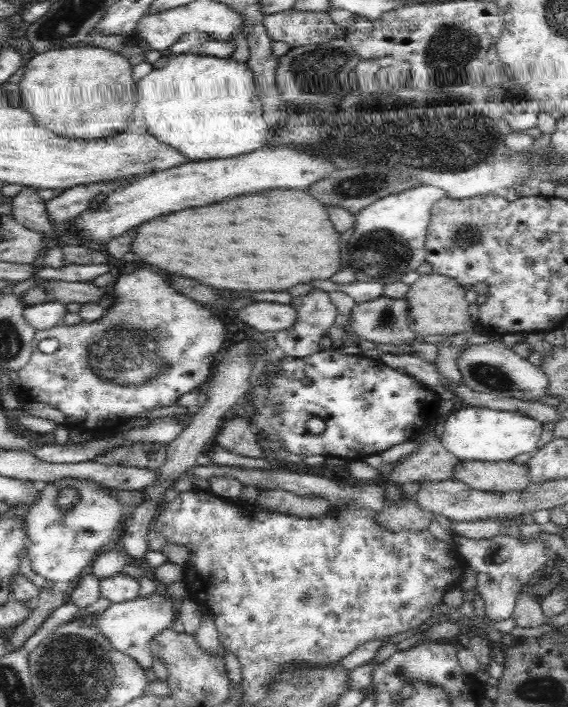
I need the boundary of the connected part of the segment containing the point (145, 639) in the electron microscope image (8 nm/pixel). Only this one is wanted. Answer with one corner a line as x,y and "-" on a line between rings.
157,591
148,598
136,597
126,602
110,603
102,612
89,613
86,617
92,619
92,623
105,635
112,647
136,659
142,668
152,669
154,664
150,661
149,642
156,634
172,626
172,604
168,598
158,596

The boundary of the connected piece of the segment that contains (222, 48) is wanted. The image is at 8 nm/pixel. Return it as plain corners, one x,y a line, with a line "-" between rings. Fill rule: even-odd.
186,33
169,48
174,54
199,54
208,57
232,59
238,48
232,40
218,41
203,33

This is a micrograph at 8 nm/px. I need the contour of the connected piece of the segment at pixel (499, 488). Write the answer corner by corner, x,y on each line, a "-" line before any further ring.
460,461
454,464
450,479
465,483
469,488
488,493
508,493
510,490
526,490
531,485
529,464
513,464
511,461
484,462
484,461

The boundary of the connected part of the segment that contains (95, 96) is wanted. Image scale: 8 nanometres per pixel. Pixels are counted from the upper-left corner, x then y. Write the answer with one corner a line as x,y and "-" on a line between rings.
87,44
49,50
34,54
22,66
22,78
18,82
19,106
29,111
36,122
59,137
93,139
112,137
132,122
137,122
135,82
132,80
132,65
120,53

